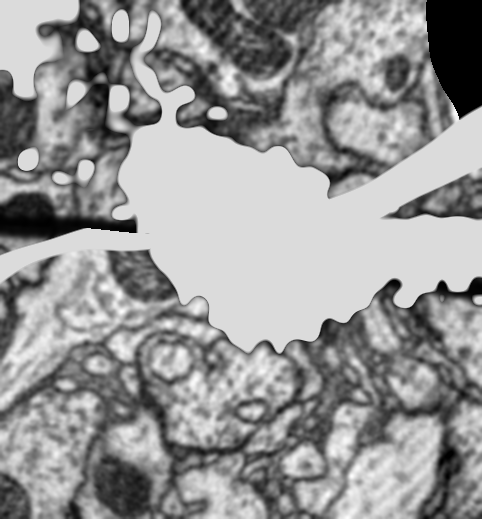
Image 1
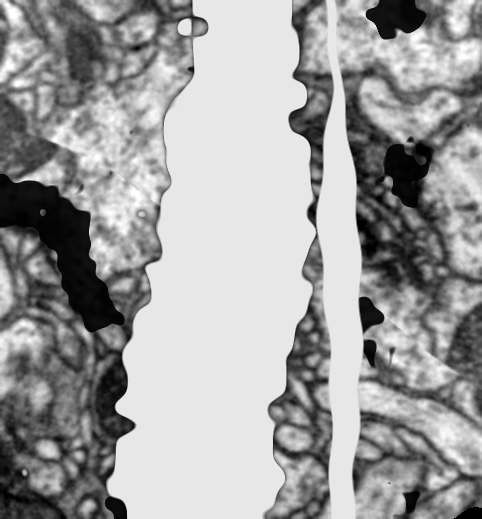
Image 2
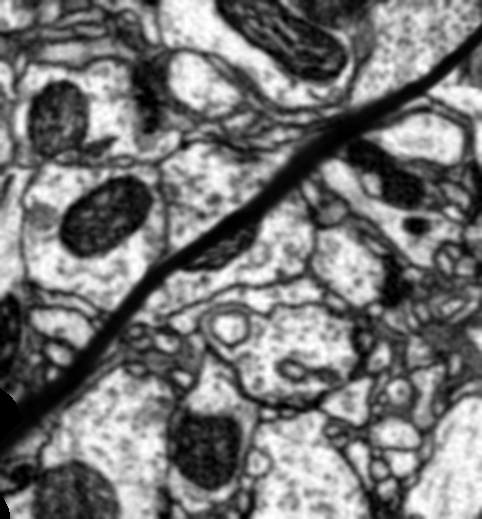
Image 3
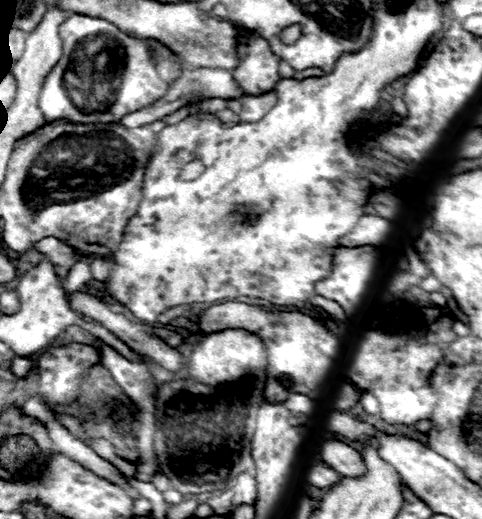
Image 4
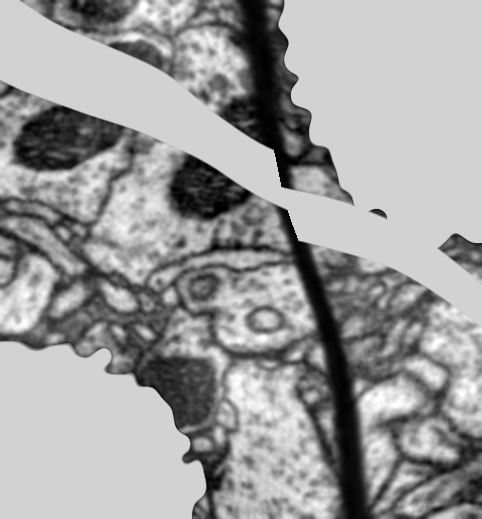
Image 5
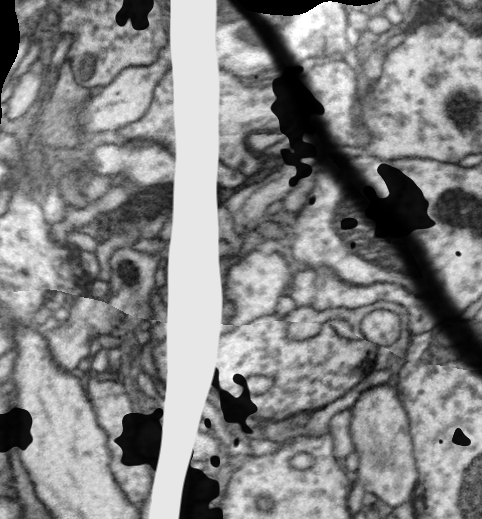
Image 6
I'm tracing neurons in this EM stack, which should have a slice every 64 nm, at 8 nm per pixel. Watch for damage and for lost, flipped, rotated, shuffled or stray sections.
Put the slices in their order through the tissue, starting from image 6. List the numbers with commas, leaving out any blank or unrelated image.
6, 1, 3, 5, 4, 2

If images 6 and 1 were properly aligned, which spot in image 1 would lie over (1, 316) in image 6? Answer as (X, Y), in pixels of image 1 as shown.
(474, 341)

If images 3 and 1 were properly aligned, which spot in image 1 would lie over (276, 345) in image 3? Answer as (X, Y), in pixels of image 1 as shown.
(213, 382)

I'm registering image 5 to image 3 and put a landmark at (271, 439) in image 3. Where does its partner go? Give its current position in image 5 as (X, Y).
(238, 390)

